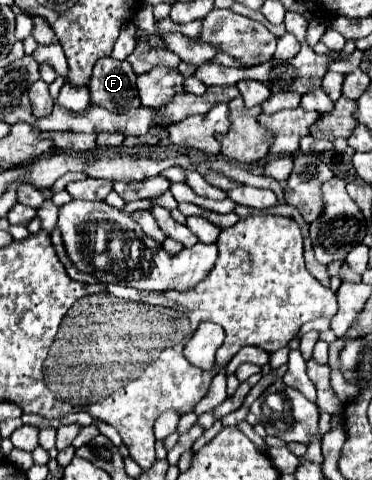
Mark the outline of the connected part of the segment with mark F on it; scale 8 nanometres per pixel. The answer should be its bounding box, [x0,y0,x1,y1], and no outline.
[91,57,141,113]

